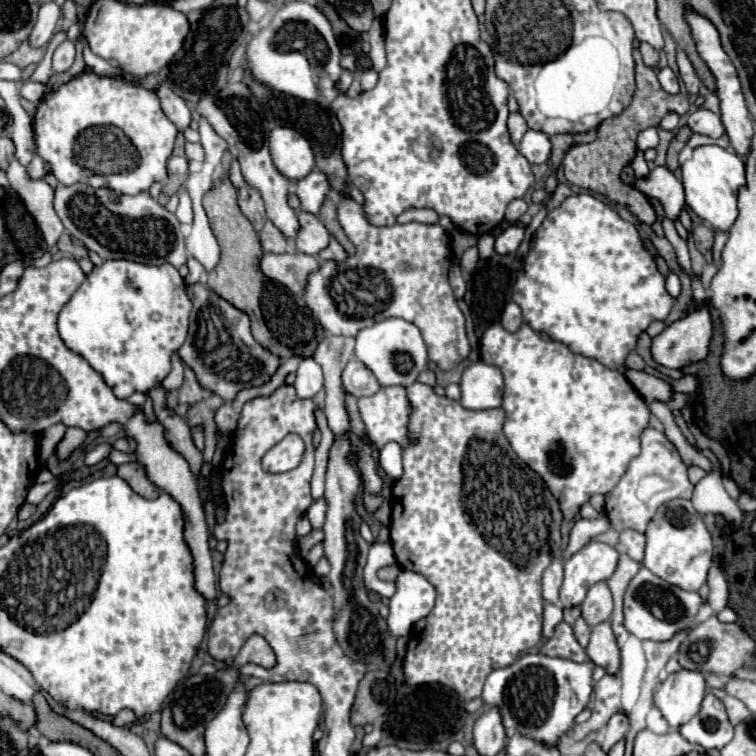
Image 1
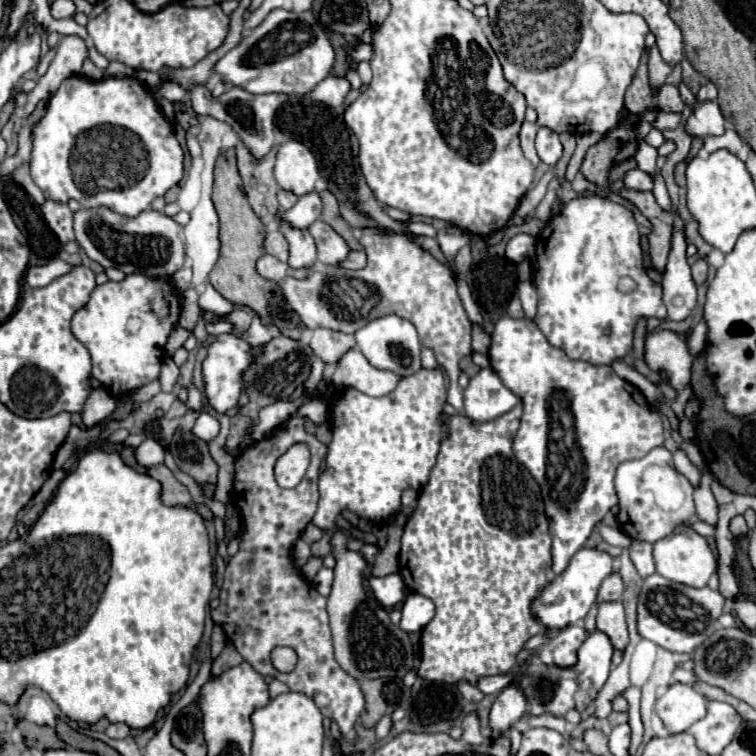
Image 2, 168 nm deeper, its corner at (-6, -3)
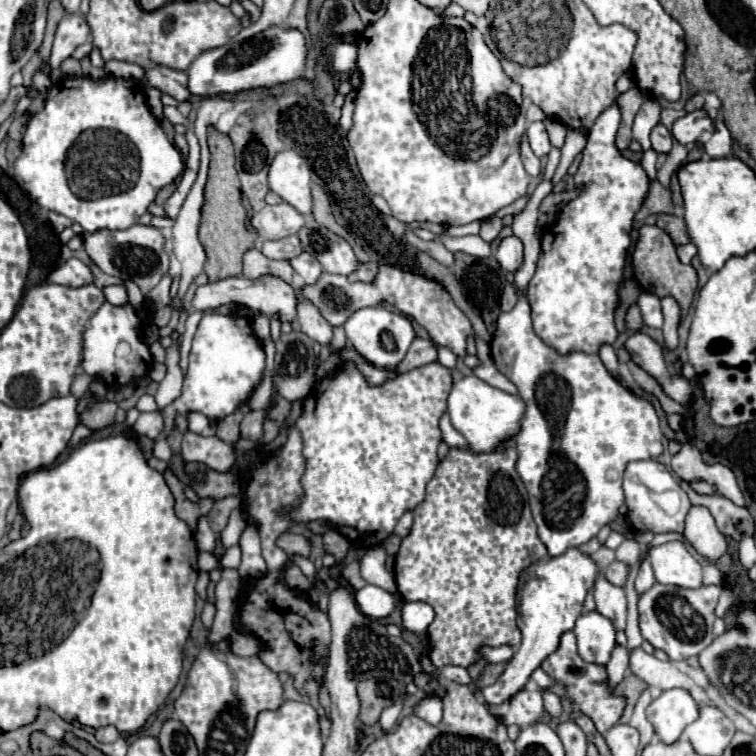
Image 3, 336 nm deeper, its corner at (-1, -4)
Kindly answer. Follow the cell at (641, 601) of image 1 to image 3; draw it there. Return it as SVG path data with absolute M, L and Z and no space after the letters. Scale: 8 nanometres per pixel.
M656 583L638 599L642 637L656 649L662 649L672 661L684 661L704 651L712 641L712 623L716 619L714 607L718 603L720 587L706 585L698 589L682 589L674 585Z

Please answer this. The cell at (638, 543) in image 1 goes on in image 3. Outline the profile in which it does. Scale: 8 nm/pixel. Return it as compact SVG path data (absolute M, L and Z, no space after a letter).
M646 559L646 561L642 561L640 571L638 571L638 577L636 577L636 581L634 581L636 593L642 595L642 593L648 591L654 583L656 583L656 579L654 579L654 573L652 573L652 567L650 567L650 561Z

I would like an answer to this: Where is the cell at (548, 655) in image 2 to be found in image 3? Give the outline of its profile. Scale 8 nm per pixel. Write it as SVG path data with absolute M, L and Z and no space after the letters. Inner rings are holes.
M568 631L568 633L562 635L560 647L554 653L550 653L542 661L540 667L544 669L546 675L550 675L556 683L560 683L566 689L566 695L572 701L574 711L580 711L580 713L588 715L594 721L594 725L596 725L596 729L600 733L606 733L622 717L622 711L626 707L626 699L620 697L620 695L616 695L614 689L608 685L606 667L604 667L604 677L602 677L602 667L600 665L582 661L582 657L576 651L576 635L572 631ZM602 681L604 681L604 689L600 689L602 687Z

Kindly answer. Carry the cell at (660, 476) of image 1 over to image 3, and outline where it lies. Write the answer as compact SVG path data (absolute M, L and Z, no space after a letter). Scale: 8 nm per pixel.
M634 461L626 467L624 473L624 493L628 505L628 519L636 531L652 533L682 533L684 517L690 511L692 503L686 497L686 491L678 485L676 477L658 461Z

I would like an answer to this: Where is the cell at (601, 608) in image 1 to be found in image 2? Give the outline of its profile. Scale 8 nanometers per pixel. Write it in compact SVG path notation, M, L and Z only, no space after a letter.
M613 572L613 576L607 576L599 588L597 594L597 604L601 604L603 600L621 600L623 594L623 580L621 576L617 576L617 572Z

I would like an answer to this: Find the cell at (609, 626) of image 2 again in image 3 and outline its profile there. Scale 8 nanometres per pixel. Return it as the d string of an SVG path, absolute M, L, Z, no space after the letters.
M604 575L596 579L594 585L594 599L596 609L608 617L616 629L626 627L626 593L624 587L616 587L610 581L606 581Z

